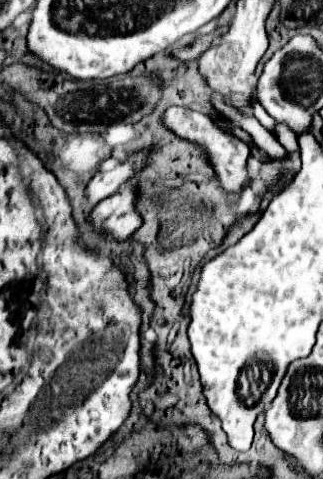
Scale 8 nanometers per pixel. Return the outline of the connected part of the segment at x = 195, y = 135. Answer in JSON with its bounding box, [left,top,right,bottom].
[161,107,251,193]

